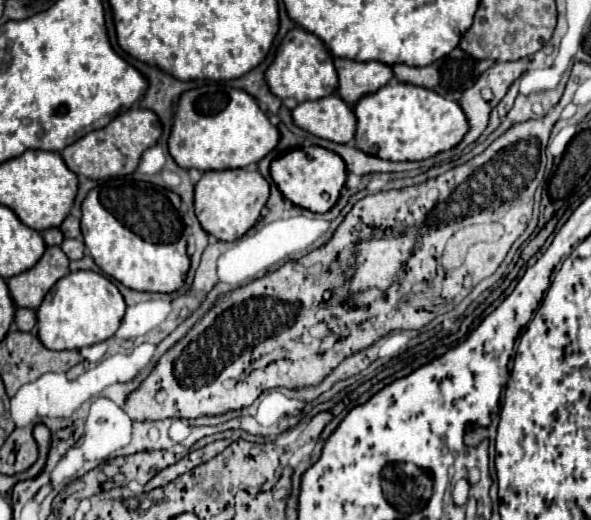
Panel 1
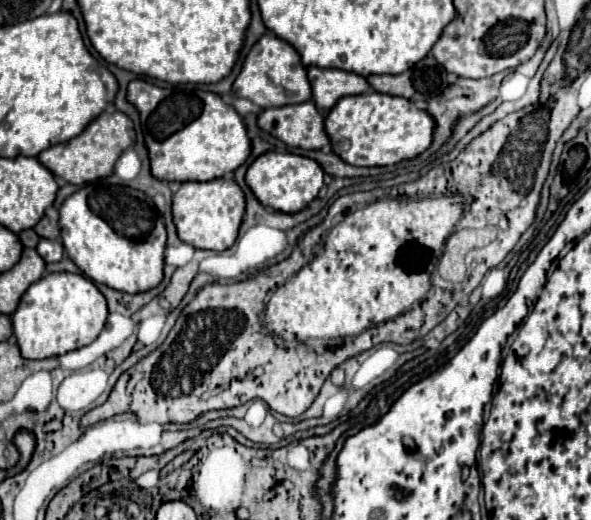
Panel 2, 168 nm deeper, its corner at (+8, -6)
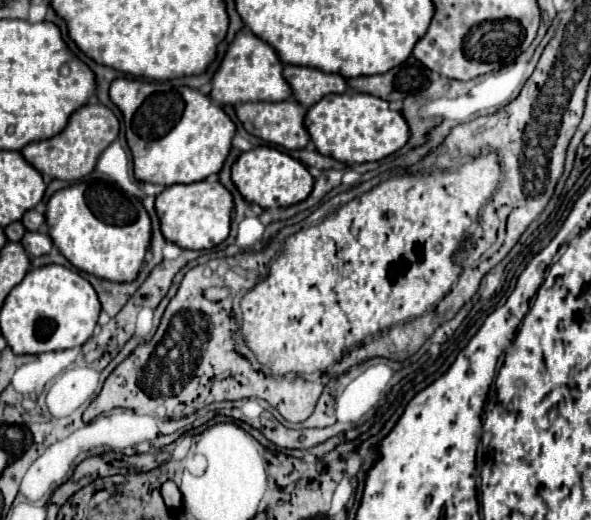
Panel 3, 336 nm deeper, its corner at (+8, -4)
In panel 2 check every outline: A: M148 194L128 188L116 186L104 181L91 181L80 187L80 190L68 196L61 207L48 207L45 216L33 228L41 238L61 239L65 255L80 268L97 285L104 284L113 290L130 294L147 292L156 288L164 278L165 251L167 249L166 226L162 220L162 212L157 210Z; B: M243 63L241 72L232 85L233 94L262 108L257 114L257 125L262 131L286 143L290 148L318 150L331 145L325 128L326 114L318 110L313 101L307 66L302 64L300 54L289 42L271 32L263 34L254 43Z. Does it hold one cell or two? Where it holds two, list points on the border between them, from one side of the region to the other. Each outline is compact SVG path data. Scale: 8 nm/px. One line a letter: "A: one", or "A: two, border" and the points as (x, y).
A: two, border (59, 209), (58, 223), (61, 238)
B: two, border (312, 101), (308, 100), (262, 109)

